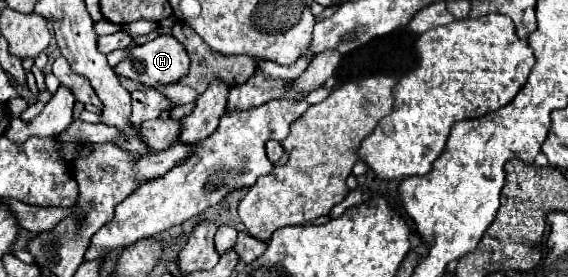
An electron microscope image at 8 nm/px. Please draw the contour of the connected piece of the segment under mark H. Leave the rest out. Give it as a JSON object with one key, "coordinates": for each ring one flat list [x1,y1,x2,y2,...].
{"coordinates":[[158,36,152,42,146,42,142,46,136,46,114,70,118,76,130,78,134,82,140,82,144,86,150,88,162,88,168,84,176,84,186,72,188,72,188,54,184,50,184,46,174,38,174,36]]}

